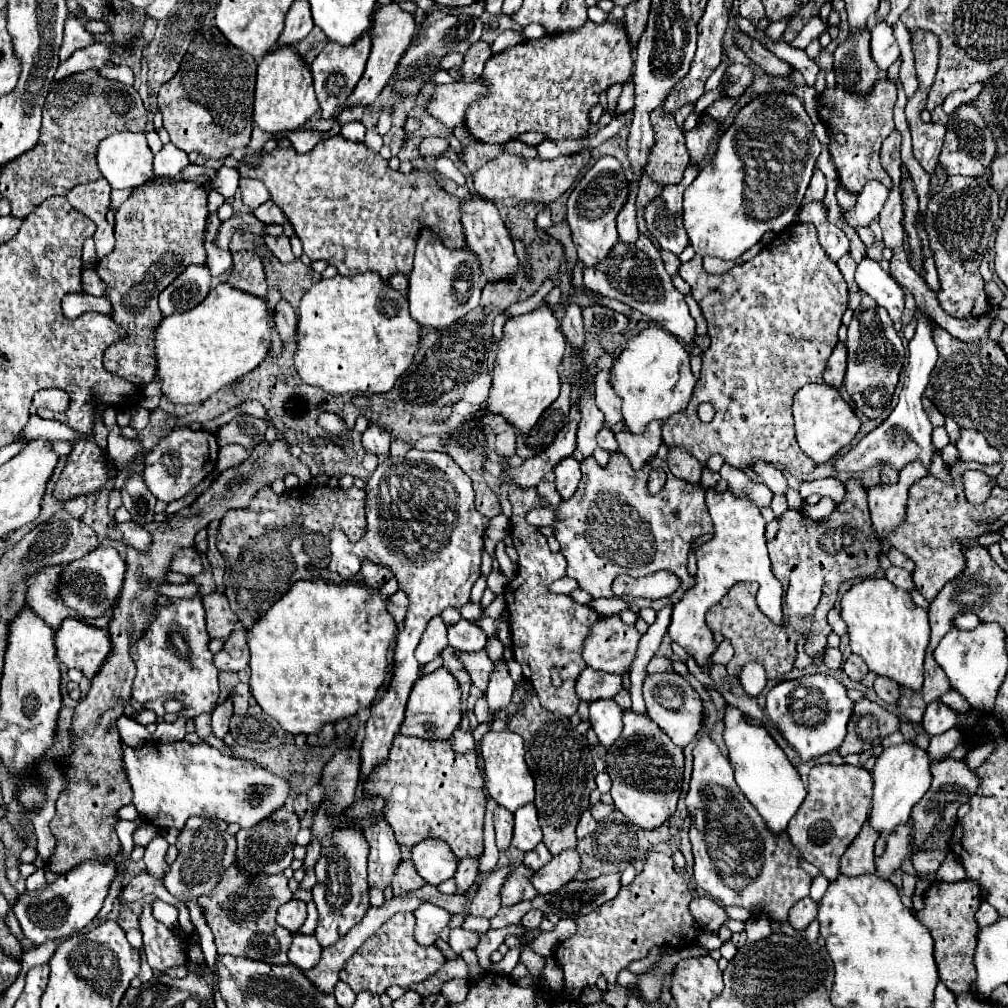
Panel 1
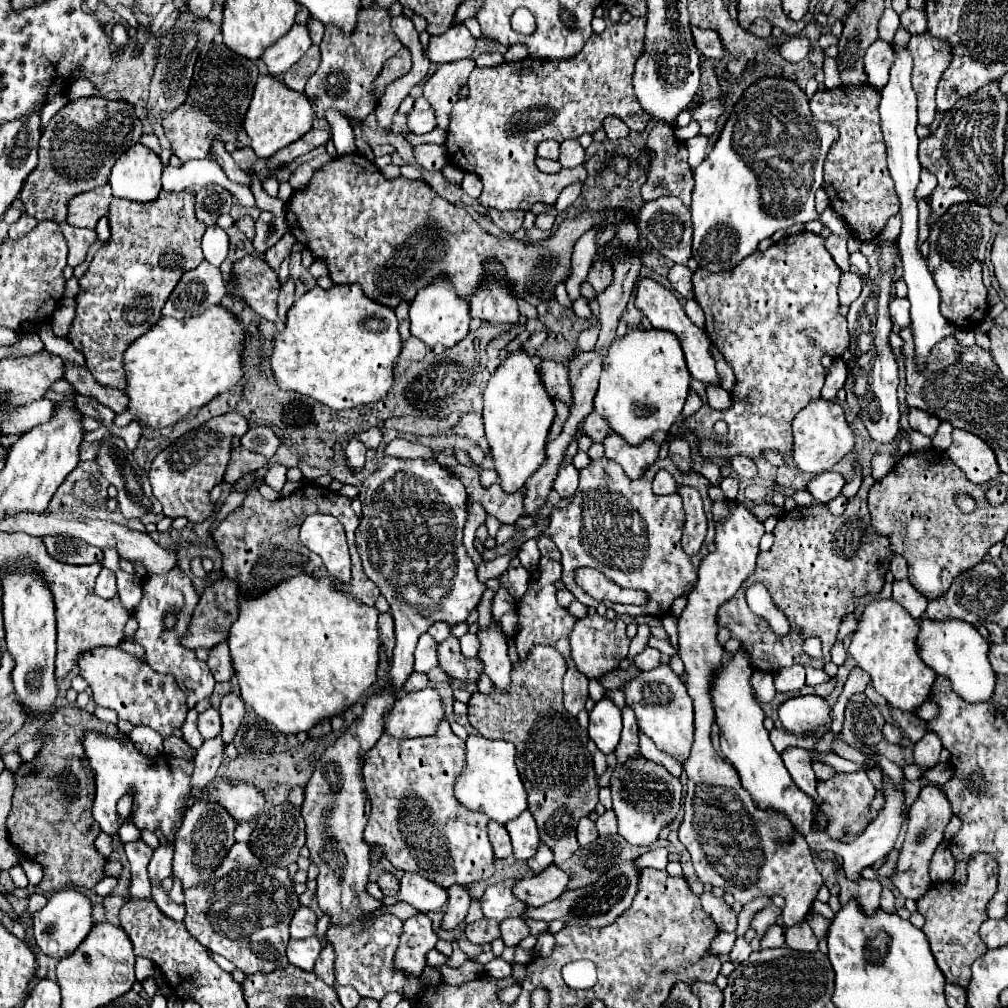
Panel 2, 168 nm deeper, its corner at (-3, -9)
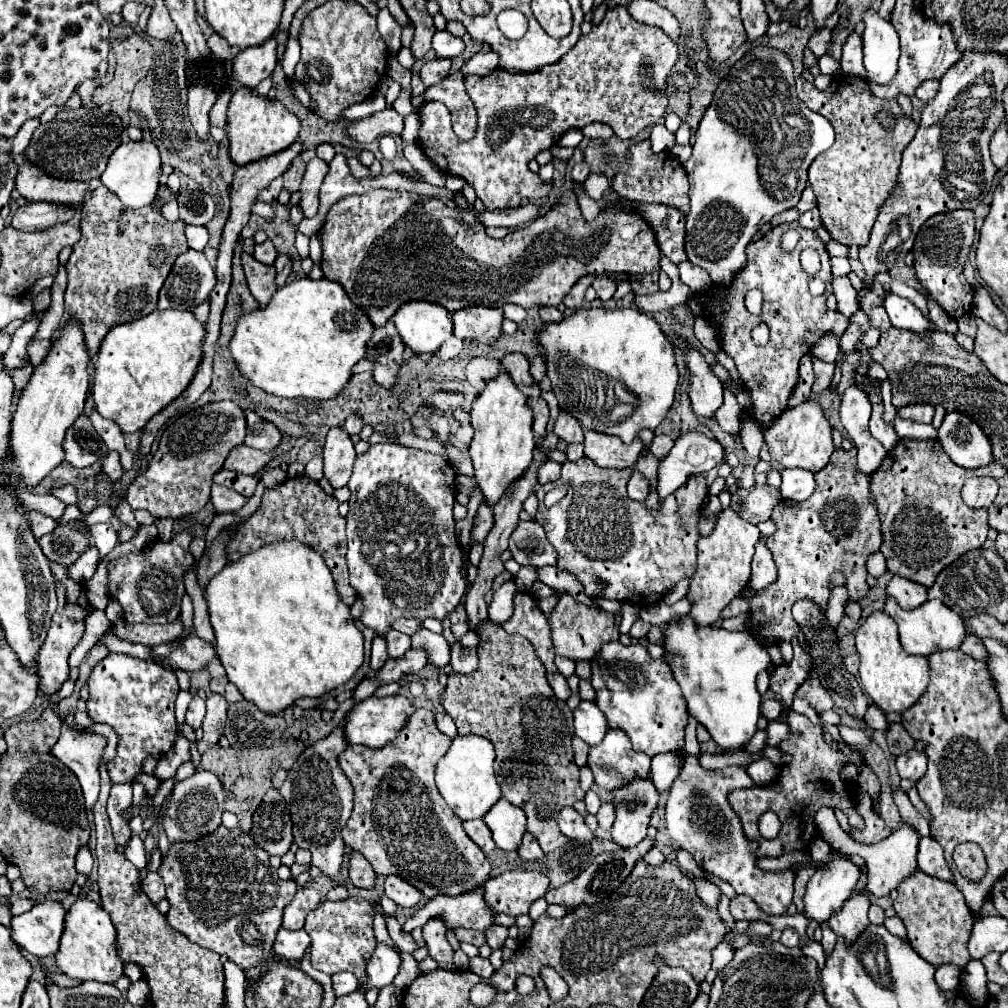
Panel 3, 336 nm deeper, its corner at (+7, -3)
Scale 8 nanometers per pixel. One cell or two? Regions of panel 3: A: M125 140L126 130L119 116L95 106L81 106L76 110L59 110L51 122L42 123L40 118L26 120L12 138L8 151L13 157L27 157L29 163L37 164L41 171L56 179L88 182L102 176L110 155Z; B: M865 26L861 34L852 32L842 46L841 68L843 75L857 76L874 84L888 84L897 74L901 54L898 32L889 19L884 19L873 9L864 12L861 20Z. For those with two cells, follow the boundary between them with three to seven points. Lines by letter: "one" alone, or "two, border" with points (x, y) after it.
A: two, border (41, 122), (35, 128), (22, 155)
B: two, border (861, 34), (862, 63), (866, 79)

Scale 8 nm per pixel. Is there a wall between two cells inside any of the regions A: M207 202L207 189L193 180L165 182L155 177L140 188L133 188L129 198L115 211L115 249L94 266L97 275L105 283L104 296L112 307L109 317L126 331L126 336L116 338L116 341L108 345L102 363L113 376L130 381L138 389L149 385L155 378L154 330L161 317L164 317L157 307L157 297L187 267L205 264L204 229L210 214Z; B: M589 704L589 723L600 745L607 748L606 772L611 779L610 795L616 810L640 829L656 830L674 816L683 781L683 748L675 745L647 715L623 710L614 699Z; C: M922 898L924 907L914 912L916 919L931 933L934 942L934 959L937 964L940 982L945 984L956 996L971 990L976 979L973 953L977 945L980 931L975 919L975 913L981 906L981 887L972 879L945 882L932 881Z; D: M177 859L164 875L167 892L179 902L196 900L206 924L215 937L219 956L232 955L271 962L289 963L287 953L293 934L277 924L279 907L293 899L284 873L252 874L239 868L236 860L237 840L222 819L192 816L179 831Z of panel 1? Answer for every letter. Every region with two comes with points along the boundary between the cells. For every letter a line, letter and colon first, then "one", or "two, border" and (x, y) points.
A: one
B: two, border (624, 711), (621, 715), (620, 734), (607, 748)
C: one
D: two, border (234, 862), (221, 873), (218, 883), (208, 893), (204, 893), (195, 899)

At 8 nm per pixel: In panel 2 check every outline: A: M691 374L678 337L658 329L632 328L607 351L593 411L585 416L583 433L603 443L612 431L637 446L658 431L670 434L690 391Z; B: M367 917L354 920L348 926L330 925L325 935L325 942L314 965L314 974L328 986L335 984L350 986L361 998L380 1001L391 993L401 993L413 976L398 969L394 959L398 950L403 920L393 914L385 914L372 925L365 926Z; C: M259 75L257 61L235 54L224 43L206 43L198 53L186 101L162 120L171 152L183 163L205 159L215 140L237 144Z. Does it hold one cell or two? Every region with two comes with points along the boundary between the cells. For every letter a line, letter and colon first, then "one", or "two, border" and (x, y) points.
A: two, border (593, 411), (601, 414), (612, 430)
B: two, border (325, 942), (333, 946), (335, 983)
C: one

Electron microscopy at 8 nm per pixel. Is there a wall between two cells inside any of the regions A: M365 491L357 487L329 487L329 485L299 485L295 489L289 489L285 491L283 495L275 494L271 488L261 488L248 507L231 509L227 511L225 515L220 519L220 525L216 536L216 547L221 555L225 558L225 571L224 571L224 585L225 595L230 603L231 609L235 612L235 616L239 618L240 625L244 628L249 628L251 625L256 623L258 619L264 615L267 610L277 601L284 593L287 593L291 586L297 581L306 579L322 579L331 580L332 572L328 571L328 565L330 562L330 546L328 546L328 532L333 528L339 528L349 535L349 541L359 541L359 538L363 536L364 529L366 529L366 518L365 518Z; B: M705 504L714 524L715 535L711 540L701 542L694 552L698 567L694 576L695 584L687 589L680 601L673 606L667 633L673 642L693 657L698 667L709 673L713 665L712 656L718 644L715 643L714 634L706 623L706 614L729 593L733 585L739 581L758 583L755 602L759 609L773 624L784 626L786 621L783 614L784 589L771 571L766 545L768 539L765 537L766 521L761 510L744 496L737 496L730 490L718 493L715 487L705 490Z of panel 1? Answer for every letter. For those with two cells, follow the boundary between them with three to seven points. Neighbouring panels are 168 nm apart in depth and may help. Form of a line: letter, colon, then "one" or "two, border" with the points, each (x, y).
A: one
B: one

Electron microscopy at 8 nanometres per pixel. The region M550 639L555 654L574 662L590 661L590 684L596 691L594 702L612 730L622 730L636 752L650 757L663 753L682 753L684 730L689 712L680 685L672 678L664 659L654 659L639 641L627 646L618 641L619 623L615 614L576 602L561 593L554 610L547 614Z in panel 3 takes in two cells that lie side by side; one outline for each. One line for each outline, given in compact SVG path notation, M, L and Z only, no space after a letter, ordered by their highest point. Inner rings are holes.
M561 593L554 610L547 614L548 624L550 624L550 639L554 647L555 654L566 656L574 662L590 661L604 643L618 641L619 623L615 614L605 610L598 610L594 606L587 606L581 602L576 602L570 594Z
M619 641L604 643L590 659L590 684L596 691L594 702L612 730L622 730L636 752L650 757L682 753L689 712L680 685L672 678L664 659L654 659L639 641L627 646Z

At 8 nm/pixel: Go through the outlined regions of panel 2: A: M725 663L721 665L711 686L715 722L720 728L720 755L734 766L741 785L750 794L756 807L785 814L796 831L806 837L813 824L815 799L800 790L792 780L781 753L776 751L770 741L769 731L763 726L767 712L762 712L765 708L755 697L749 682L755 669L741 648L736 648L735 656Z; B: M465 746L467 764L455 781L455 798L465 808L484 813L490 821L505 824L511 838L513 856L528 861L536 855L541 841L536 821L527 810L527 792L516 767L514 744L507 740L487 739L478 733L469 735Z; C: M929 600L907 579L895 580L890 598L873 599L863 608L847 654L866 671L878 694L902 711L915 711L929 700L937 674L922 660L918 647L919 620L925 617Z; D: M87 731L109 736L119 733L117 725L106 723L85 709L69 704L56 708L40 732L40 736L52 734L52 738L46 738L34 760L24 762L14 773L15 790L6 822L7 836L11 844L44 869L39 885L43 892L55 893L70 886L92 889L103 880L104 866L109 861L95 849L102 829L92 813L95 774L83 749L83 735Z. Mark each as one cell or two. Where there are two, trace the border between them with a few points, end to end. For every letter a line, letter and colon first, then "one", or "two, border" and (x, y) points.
A: one
B: two, border (526, 810), (510, 819), (505, 825)
C: two, border (890, 597), (904, 608), (918, 620)
D: one

